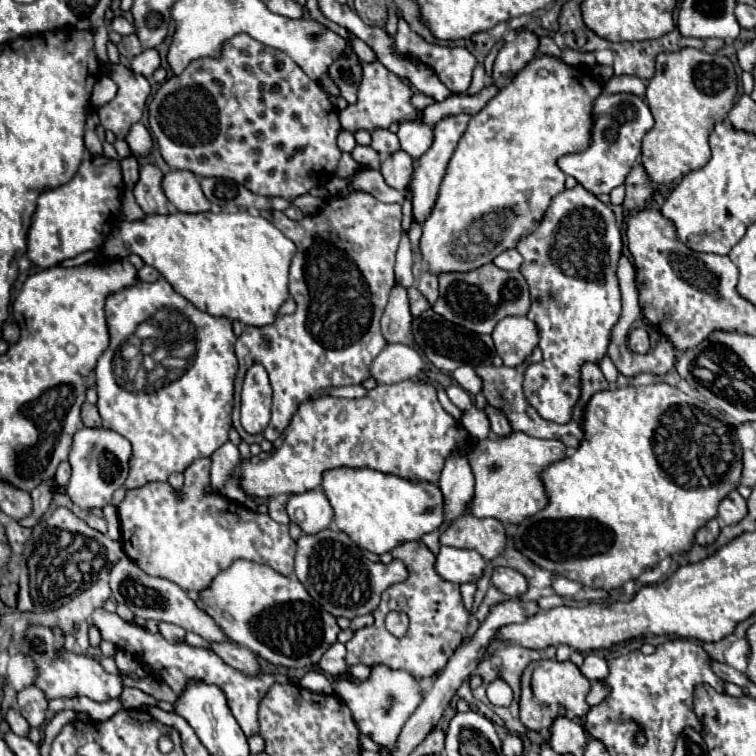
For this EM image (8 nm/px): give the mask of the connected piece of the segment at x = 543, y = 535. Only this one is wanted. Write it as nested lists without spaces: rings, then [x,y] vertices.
[[[656,382],[650,386],[622,386],[622,388],[612,388],[604,392],[596,392],[592,400],[586,406],[586,416],[584,416],[584,440],[582,444],[564,460],[548,466],[542,472],[542,482],[546,486],[546,494],[550,498],[548,506],[540,510],[536,516],[524,520],[520,526],[516,526],[514,534],[514,546],[528,556],[530,560],[546,560],[546,562],[532,562],[540,568],[546,568],[550,572],[562,574],[570,580],[576,580],[584,586],[590,588],[602,588],[602,590],[612,590],[620,588],[628,580],[636,580],[646,568],[654,568],[660,560],[666,556],[672,556],[676,552],[688,552],[694,544],[696,532],[708,524],[712,518],[718,516],[718,504],[738,488],[740,484],[740,474],[742,474],[742,446],[738,438],[734,436],[736,430],[732,424],[724,422],[724,414],[716,408],[712,408],[708,402],[702,402],[698,398],[690,398],[684,392],[680,392],[676,386],[670,386],[666,382]]]

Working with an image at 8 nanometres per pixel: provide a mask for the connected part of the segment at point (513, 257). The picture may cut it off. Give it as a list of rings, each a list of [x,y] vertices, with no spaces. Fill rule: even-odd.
[[[512,248],[512,250],[506,250],[506,252],[502,252],[500,256],[496,256],[496,258],[494,258],[494,264],[496,264],[498,268],[502,268],[502,270],[518,270],[520,264],[522,264],[522,258],[520,258],[520,254]]]

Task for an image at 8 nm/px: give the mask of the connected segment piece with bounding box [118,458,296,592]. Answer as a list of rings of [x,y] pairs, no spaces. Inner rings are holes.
[[[200,458],[184,470],[182,490],[174,490],[168,482],[148,482],[140,488],[126,492],[126,498],[118,504],[120,536],[126,556],[136,562],[146,574],[166,578],[178,584],[182,590],[202,592],[206,590],[214,576],[226,570],[234,560],[252,560],[270,566],[282,576],[294,574],[294,554],[296,542],[288,534],[288,526],[274,522],[268,514],[258,514],[242,504],[234,504],[218,492],[206,492],[210,484],[210,458]]]

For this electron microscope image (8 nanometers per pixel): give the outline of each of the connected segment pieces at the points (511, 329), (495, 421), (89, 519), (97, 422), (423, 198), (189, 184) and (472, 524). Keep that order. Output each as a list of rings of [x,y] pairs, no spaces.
[[[504,318],[496,324],[492,332],[496,354],[502,358],[504,366],[518,366],[522,364],[538,344],[538,330],[536,324],[524,318]]]
[[[486,406],[484,412],[486,412],[486,416],[490,420],[490,426],[492,426],[492,432],[496,436],[508,436],[508,434],[512,434],[512,428],[510,428],[510,424],[508,424],[508,420],[506,420],[506,416],[504,416],[502,410],[498,410],[494,406]]]
[[[84,512],[82,516],[80,516],[90,528],[94,528],[94,530],[98,530],[98,532],[102,532],[102,534],[106,534],[106,522],[102,520],[102,518],[98,518],[98,516],[94,516],[92,512]]]
[[[84,402],[84,406],[82,406],[82,422],[88,428],[100,428],[102,426],[102,418],[100,418],[98,408],[94,404]]]
[[[458,114],[458,116],[452,116],[452,118],[444,118],[444,122],[438,122],[436,124],[436,130],[434,130],[434,144],[432,144],[432,150],[428,150],[428,154],[424,154],[420,160],[414,162],[414,174],[412,174],[412,182],[408,186],[408,190],[412,192],[412,218],[414,222],[418,224],[424,224],[424,220],[430,216],[434,204],[436,204],[436,198],[438,198],[438,188],[440,188],[440,182],[446,174],[446,166],[458,146],[458,140],[462,138],[466,126],[468,126],[468,120],[470,116],[468,114]]]
[[[182,170],[168,172],[164,176],[162,188],[166,192],[166,198],[178,212],[198,214],[210,210],[210,202],[204,198],[200,182],[192,172],[182,172]]]
[[[468,512],[448,526],[440,536],[440,544],[476,550],[484,560],[494,560],[506,546],[504,524],[494,518],[476,518]]]

